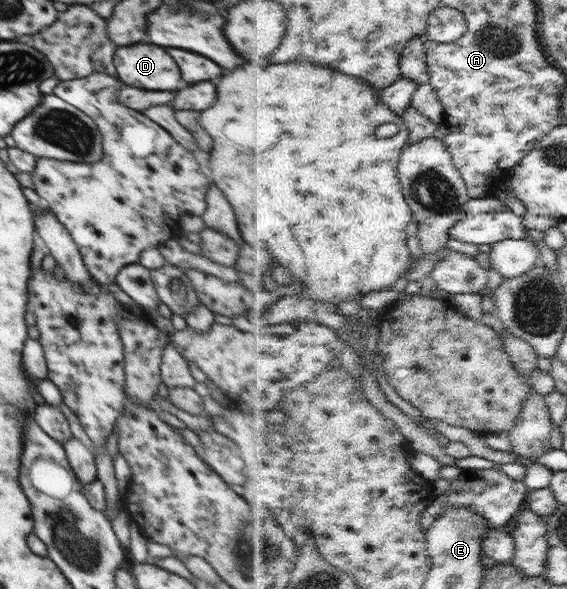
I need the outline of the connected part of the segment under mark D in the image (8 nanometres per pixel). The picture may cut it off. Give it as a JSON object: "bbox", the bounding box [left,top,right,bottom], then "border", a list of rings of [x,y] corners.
{"bbox":[114,45,182,91],"border":[[[156,45],[118,47],[114,65],[120,79],[138,89],[174,91],[182,81],[174,59]]]}

